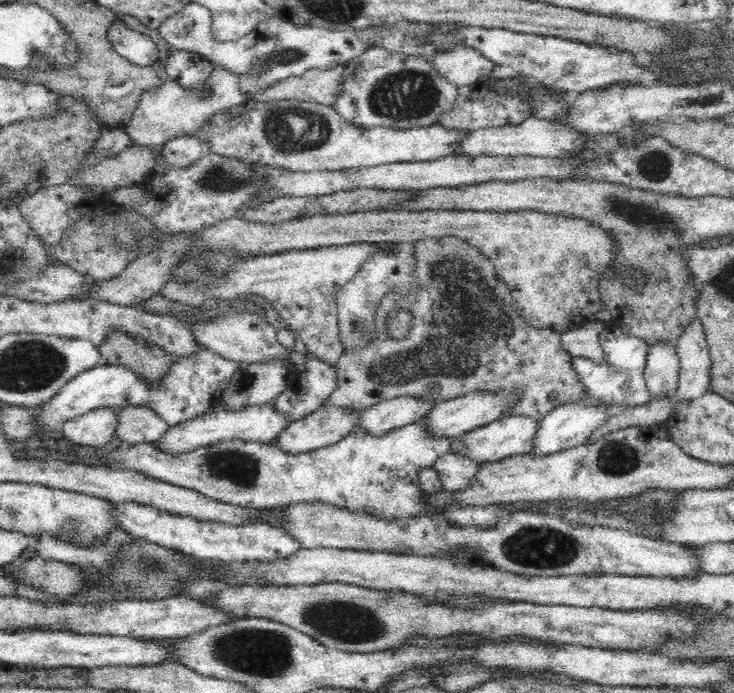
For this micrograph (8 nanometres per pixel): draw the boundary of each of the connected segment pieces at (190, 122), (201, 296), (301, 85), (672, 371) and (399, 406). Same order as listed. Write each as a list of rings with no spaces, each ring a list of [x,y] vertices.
[[[216,65],[200,91],[182,88],[182,84],[169,77],[159,86],[151,87],[142,93],[131,123],[124,129],[131,136],[134,146],[162,146],[169,140],[197,134],[211,116],[230,110],[244,101],[244,96],[240,93],[238,75],[224,69],[222,65]]]
[[[356,243],[342,246],[320,247],[297,251],[284,251],[273,255],[262,255],[248,259],[241,259],[235,268],[229,270],[222,277],[214,281],[199,281],[196,283],[184,283],[176,279],[170,280],[161,288],[158,294],[167,300],[172,300],[178,304],[186,304],[194,308],[204,308],[209,304],[214,304],[218,298],[232,301],[240,295],[256,295],[266,300],[273,310],[278,312],[280,318],[284,320],[285,326],[300,340],[307,348],[307,354],[315,356],[320,360],[326,360],[330,364],[337,364],[338,359],[346,350],[344,339],[338,327],[337,293],[359,272],[364,260],[370,256],[378,255],[376,243]]]
[[[336,65],[326,70],[312,69],[302,76],[287,78],[276,83],[270,90],[264,90],[262,96],[257,96],[260,102],[282,99],[298,99],[314,101],[330,105],[344,94],[342,91],[344,66]]]
[[[669,341],[655,343],[646,356],[644,378],[652,398],[672,396],[679,374],[679,356]]]
[[[396,396],[364,410],[358,427],[382,436],[394,428],[422,422],[439,402],[438,398],[436,401],[428,401],[419,396]]]

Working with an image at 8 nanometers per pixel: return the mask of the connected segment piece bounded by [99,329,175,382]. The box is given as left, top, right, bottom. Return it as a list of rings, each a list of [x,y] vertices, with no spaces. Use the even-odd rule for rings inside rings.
[[[111,331],[100,344],[102,364],[123,364],[149,382],[162,378],[172,366],[175,356],[126,331]]]

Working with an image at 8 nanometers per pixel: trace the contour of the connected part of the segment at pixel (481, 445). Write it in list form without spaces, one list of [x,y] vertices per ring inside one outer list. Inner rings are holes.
[[[524,415],[505,416],[491,424],[478,427],[476,430],[467,432],[461,439],[453,439],[451,450],[465,452],[472,460],[478,463],[498,462],[502,458],[515,454],[532,454],[535,449],[535,438],[537,437],[542,421]]]

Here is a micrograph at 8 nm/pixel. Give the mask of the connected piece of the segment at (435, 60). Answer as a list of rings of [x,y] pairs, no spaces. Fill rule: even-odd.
[[[458,47],[448,52],[429,55],[427,58],[436,67],[438,74],[456,88],[467,88],[482,78],[492,76],[492,70],[497,65],[472,48]]]

